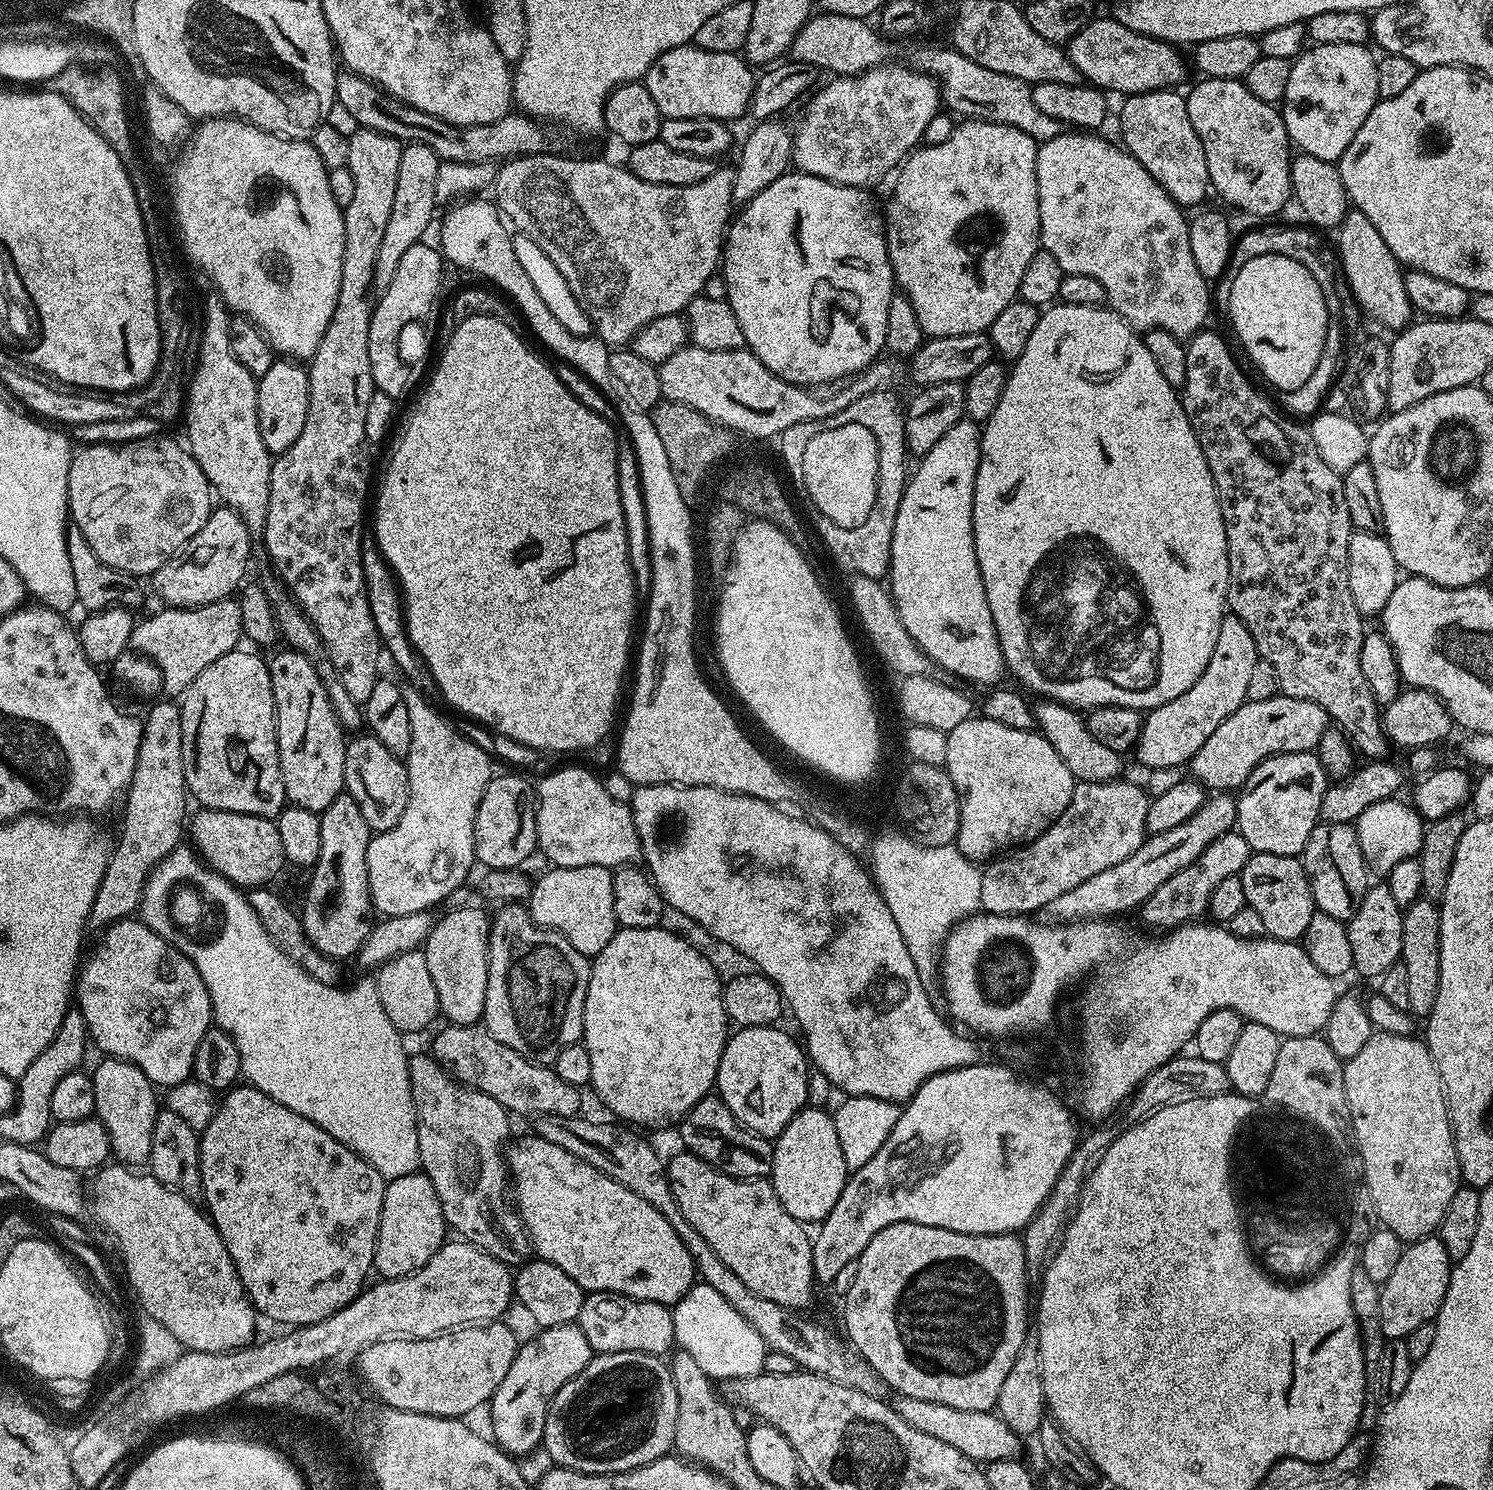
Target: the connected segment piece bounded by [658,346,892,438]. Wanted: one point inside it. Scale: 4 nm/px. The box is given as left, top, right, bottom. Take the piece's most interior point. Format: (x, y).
(731, 387)

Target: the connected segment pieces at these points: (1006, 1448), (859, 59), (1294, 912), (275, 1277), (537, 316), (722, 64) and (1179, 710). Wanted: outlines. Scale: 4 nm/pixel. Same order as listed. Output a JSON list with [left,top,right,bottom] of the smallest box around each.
[[894,1395,1025,1465],[791,12,896,76],[1240,852,1318,941],[200,1086,384,1326],[438,198,614,393],[642,43,754,122],[1134,614,1258,768]]

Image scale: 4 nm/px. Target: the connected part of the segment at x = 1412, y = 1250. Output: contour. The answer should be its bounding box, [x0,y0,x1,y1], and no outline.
[1380,1235,1453,1341]

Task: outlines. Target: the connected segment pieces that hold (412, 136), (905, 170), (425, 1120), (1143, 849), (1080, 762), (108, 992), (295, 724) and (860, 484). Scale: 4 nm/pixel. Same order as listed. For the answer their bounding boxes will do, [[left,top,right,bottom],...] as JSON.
[[336,71,552,162],[882,118,1041,337],[408,1054,530,1264],[1046,794,1236,924],[1035,698,1121,782],[74,918,214,1090],[267,651,346,813],[800,423,880,526]]

